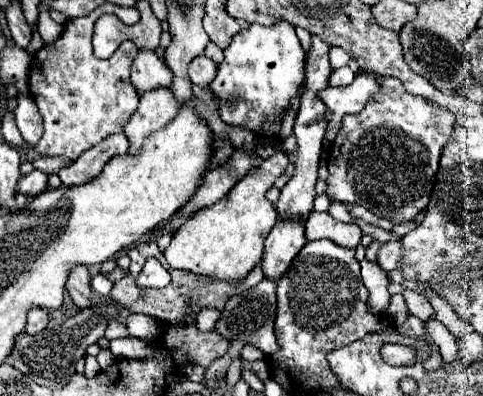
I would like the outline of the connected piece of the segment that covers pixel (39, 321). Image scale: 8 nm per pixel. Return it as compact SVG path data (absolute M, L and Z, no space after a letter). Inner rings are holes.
M31 309L31 311L29 311L29 317L27 317L25 333L37 335L37 333L41 333L41 331L47 327L47 323L49 323L47 311L43 311L43 309Z

